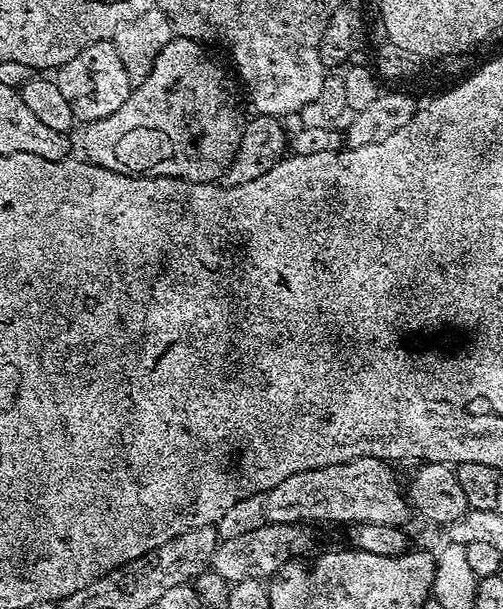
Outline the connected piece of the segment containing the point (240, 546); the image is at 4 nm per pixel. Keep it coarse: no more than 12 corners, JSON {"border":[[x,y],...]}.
{"border":[[269,523],[221,540],[211,570],[266,579],[316,543],[309,523]]}

